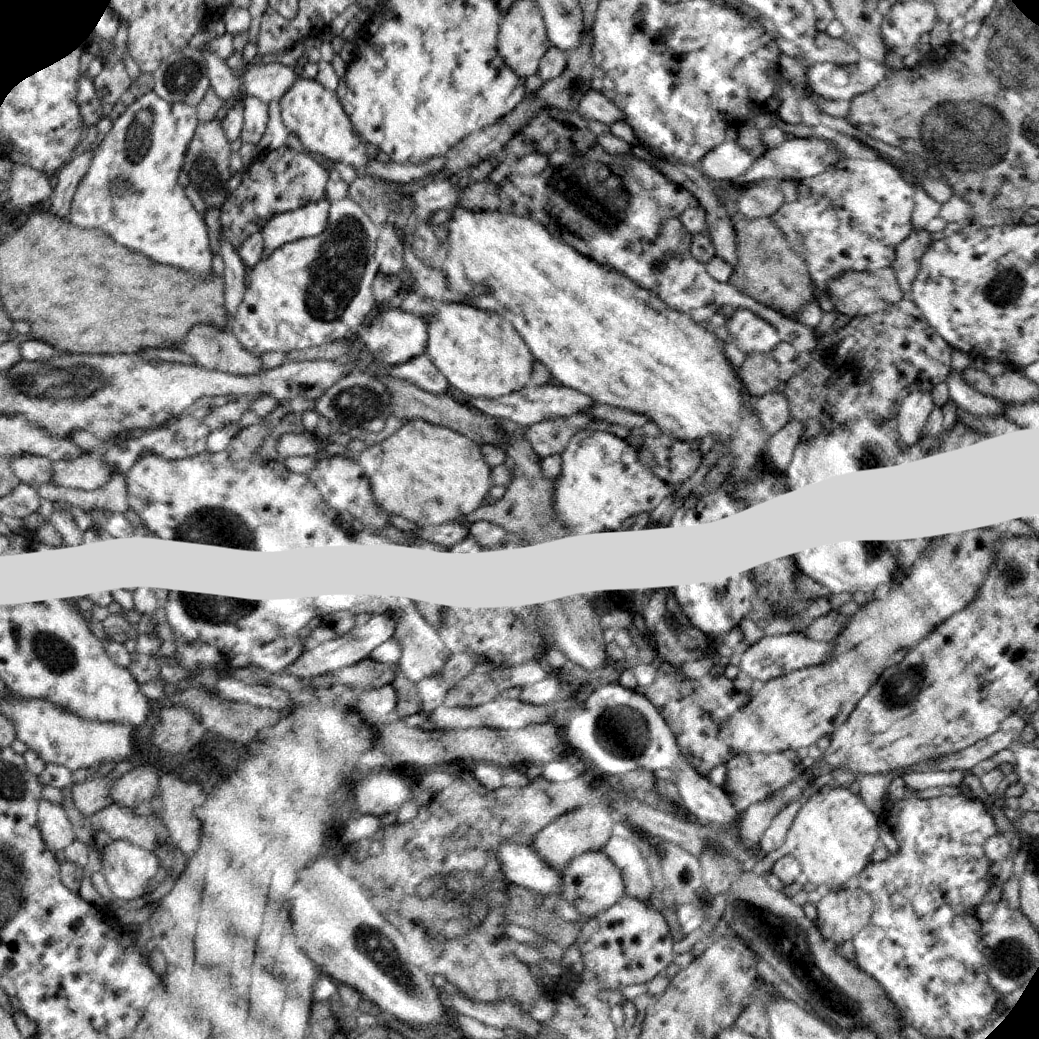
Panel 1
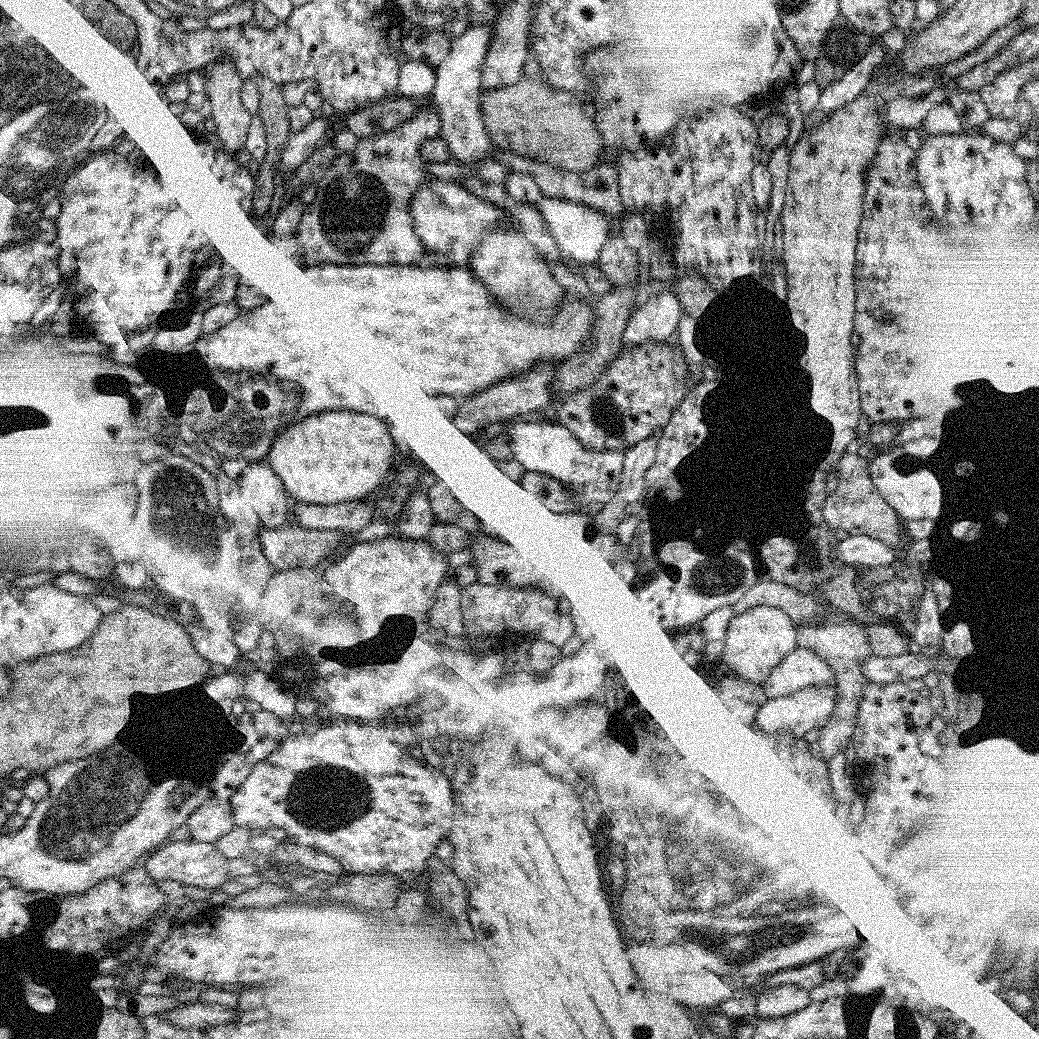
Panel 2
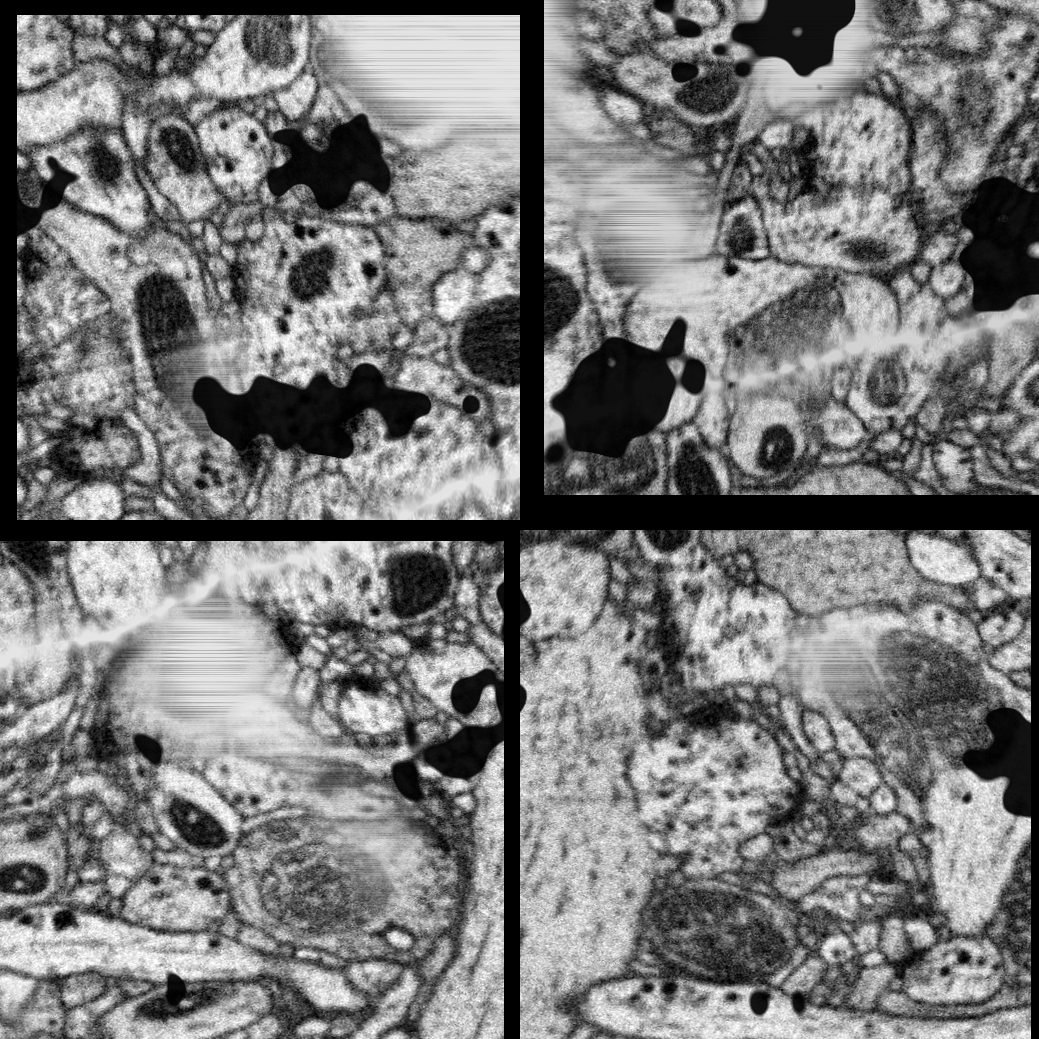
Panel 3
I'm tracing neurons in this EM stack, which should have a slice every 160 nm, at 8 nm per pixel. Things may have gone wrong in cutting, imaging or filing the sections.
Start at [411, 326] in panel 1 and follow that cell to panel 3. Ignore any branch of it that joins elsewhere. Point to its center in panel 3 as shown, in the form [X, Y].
[711, 419]

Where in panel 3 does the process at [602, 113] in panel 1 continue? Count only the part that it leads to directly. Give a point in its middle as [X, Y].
[860, 231]

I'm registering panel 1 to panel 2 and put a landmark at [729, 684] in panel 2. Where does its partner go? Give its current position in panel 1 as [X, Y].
[533, 823]

